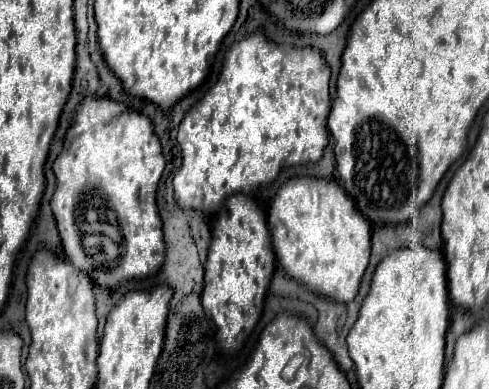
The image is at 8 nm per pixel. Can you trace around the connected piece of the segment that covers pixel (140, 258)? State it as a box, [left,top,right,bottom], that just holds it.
[52,98,166,292]

